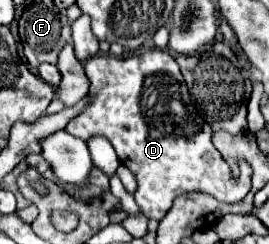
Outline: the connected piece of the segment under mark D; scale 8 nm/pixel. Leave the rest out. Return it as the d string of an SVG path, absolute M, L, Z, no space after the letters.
M148 49L142 55L126 59L114 55L96 55L84 65L84 69L90 79L92 103L88 105L88 109L84 109L84 113L80 113L68 123L66 131L84 141L92 135L102 135L112 143L120 161L126 167L130 167L138 179L138 191L134 193L134 199L140 211L148 219L160 221L172 207L172 201L188 191L208 193L222 203L240 203L248 195L250 177L252 177L250 165L242 167L238 179L232 177L228 163L220 157L220 153L214 149L210 141L213 134L212 127L196 113L196 107L190 101L188 87L180 73L180 67L166 49Z

